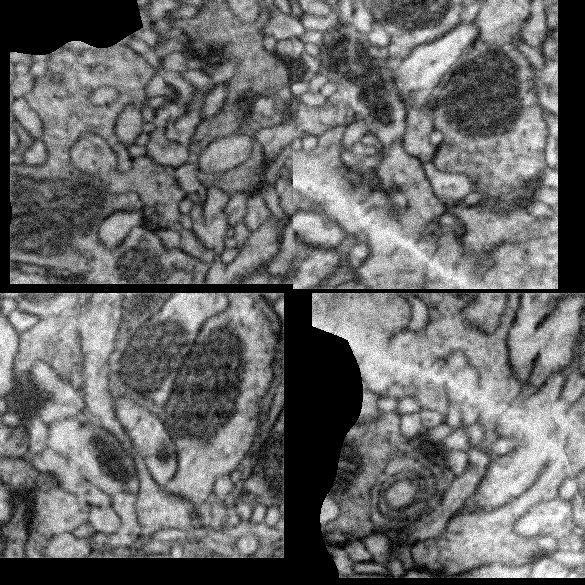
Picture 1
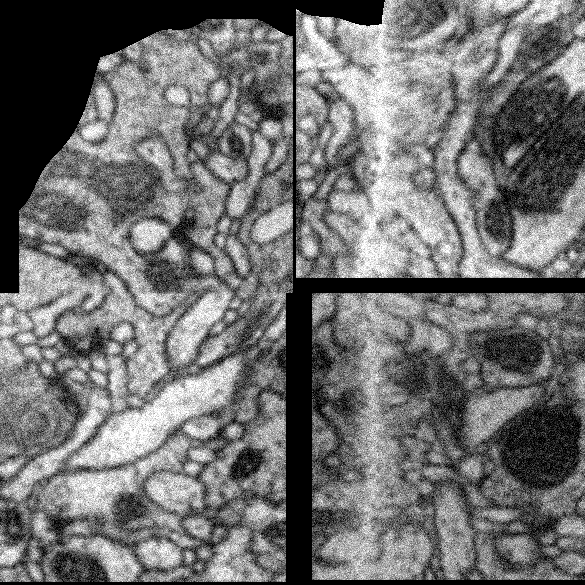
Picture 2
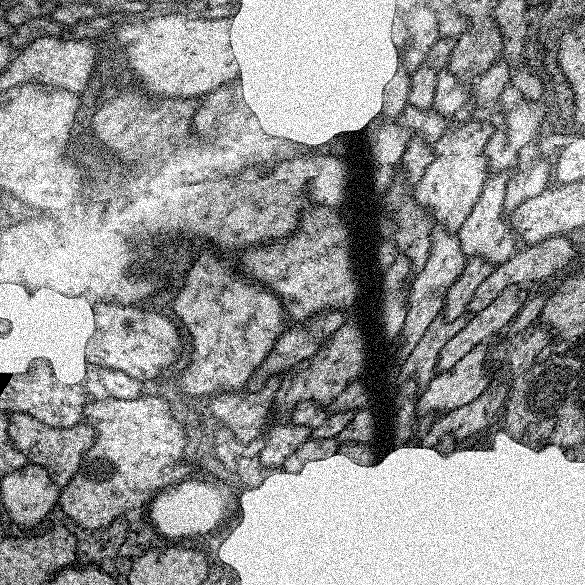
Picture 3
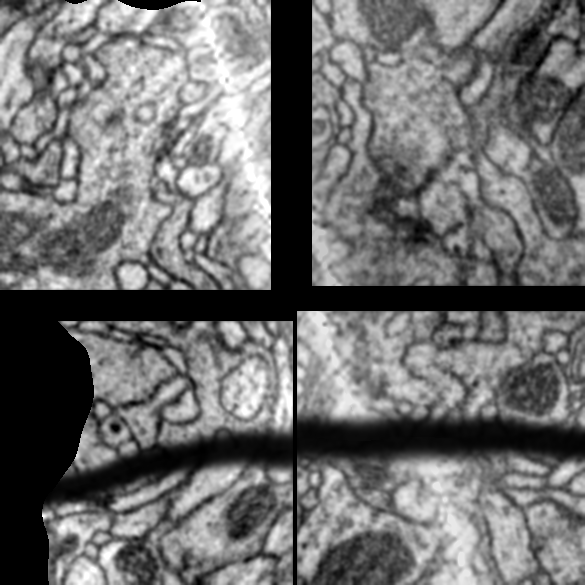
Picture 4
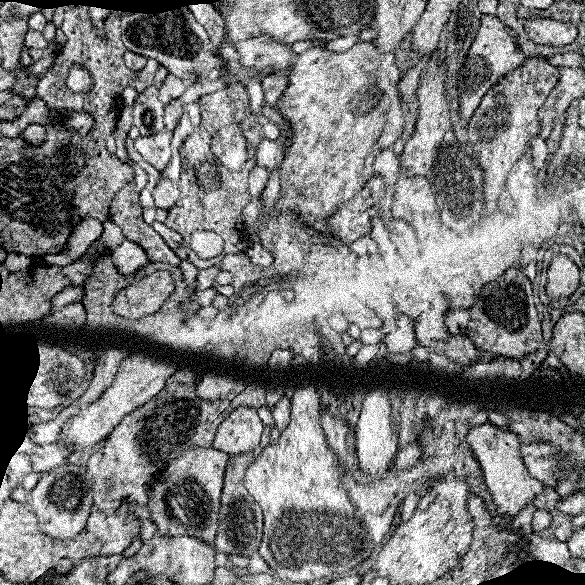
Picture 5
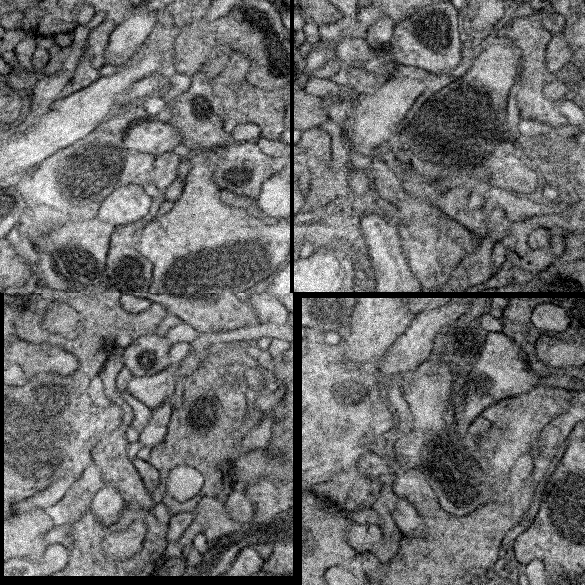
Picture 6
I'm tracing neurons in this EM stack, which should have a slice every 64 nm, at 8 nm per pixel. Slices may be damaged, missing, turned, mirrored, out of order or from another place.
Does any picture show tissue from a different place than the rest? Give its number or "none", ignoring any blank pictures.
3

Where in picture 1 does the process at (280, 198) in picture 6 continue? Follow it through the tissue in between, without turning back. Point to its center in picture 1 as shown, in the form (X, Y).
(317, 231)

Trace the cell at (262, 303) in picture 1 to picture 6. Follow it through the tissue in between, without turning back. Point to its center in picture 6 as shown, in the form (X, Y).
(506, 430)

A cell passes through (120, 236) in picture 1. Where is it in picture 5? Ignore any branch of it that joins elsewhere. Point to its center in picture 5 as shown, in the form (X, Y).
(87, 231)

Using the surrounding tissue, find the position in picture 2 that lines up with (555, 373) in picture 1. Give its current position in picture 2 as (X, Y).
(220, 410)

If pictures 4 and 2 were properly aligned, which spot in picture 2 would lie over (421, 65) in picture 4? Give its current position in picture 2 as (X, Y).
(430, 59)

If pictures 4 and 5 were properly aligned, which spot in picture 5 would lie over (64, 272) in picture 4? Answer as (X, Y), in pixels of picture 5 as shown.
(18, 211)

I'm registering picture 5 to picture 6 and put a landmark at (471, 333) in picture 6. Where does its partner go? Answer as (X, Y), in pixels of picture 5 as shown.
(470, 18)

